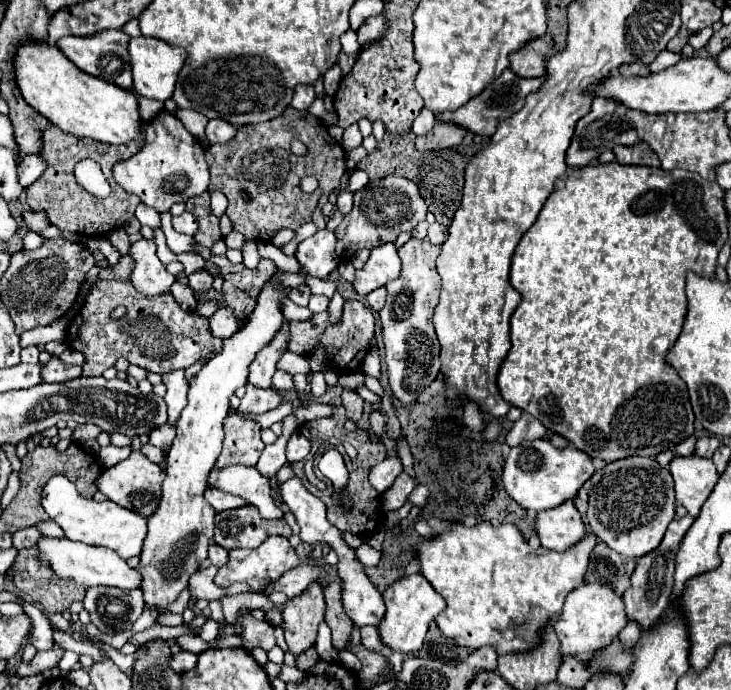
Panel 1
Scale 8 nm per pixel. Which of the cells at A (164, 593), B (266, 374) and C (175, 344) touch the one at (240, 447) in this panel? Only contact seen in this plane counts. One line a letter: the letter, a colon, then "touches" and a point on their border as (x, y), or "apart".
A: touches (223, 439)
B: apart
C: apart

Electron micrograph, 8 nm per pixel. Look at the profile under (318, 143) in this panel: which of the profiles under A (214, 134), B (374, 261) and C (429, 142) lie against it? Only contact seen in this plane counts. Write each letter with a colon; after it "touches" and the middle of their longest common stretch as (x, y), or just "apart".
A: touches (224, 142)
B: apart
C: apart

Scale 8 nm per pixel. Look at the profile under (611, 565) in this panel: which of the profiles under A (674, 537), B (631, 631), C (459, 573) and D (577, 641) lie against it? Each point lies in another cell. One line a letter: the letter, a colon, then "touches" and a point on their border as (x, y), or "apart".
A: touches (630, 578)
B: apart
C: touches (589, 561)
D: touches (607, 584)

